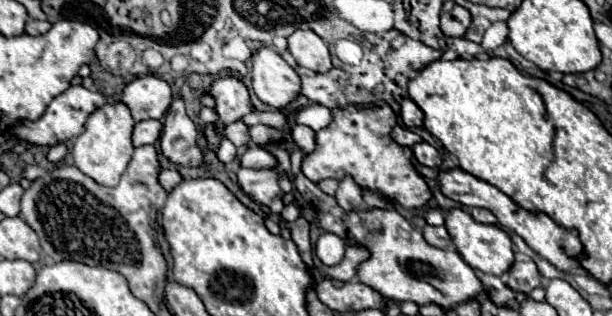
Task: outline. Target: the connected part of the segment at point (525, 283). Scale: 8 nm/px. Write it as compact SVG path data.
M524 261L524 263L514 263L514 265L508 269L506 285L508 285L512 291L516 291L516 293L530 295L530 291L540 285L540 279L542 279L542 277L540 277L534 261Z

